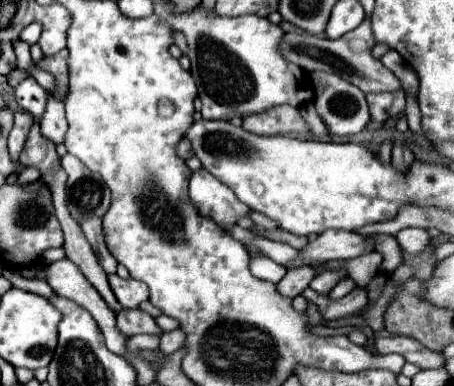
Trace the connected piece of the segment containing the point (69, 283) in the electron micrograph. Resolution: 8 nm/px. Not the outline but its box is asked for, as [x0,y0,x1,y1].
[44,259,128,357]

